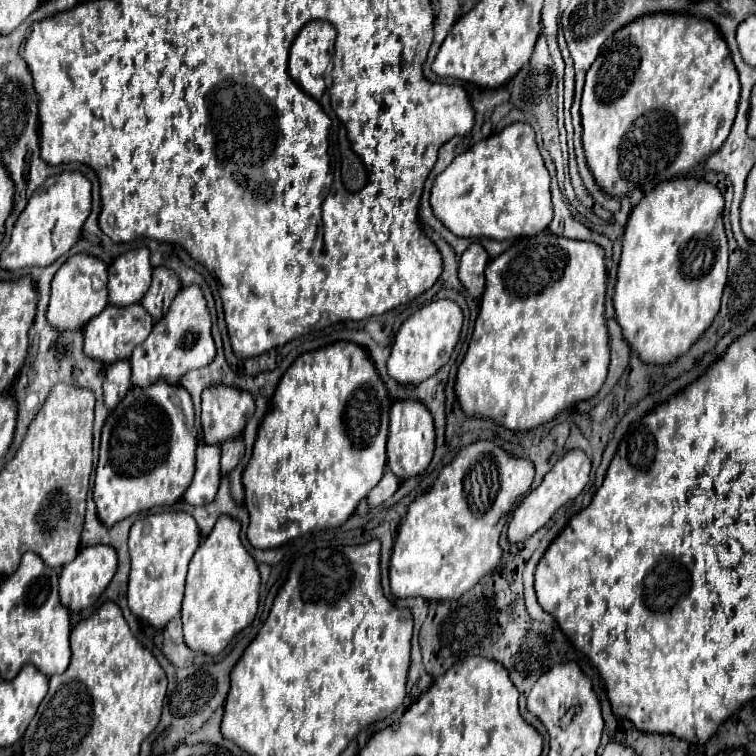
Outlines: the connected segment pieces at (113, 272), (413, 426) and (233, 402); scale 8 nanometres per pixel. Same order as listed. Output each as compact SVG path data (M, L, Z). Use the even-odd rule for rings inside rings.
M131 249L109 265L109 303L127 307L139 303L151 283L149 249Z
M419 399L395 401L389 419L391 421L389 421L389 441L387 441L387 467L399 479L409 479L415 477L417 473L423 473L435 449L435 427L429 409Z
M211 385L203 391L201 399L201 425L209 445L239 437L247 425L247 415L251 419L255 413L251 393L237 387Z

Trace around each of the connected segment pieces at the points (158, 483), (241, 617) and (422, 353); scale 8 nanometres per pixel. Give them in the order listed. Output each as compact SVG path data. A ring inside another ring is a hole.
M155 381L147 389L129 389L103 425L93 489L101 523L113 527L133 513L177 503L195 473L195 447L193 403L181 385Z
M221 515L209 537L195 551L183 599L183 637L191 651L219 655L235 633L245 629L259 605L259 569L255 559L247 553L239 537L241 523L229 515Z
M451 299L433 301L427 307L413 313L395 335L395 343L391 347L391 355L387 361L389 375L397 383L421 383L435 375L451 357L463 325L463 311Z

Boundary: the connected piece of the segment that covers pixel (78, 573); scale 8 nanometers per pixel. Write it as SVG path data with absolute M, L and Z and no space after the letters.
M93 545L93 547L83 547L77 557L63 567L59 575L59 597L61 605L65 605L71 611L81 611L97 601L97 597L105 591L109 581L113 579L117 571L117 553L109 545Z

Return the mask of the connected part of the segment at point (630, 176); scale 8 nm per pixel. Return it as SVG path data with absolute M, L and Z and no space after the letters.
M649 13L645 17L639 17L637 21L625 25L619 29L605 45L601 47L599 57L591 65L587 79L585 79L585 89L583 89L583 99L581 99L581 119L583 119L583 149L587 157L587 165L601 189L613 197L623 197L629 195L633 189L639 189L643 193L651 191L655 185L679 177L691 167L695 167L699 161L715 153L727 139L735 111L737 111L737 101L739 101L739 75L733 65L733 59L729 55L729 47L725 45L725 39L721 37L719 29L707 21L707 19L697 19L695 15L687 13Z

